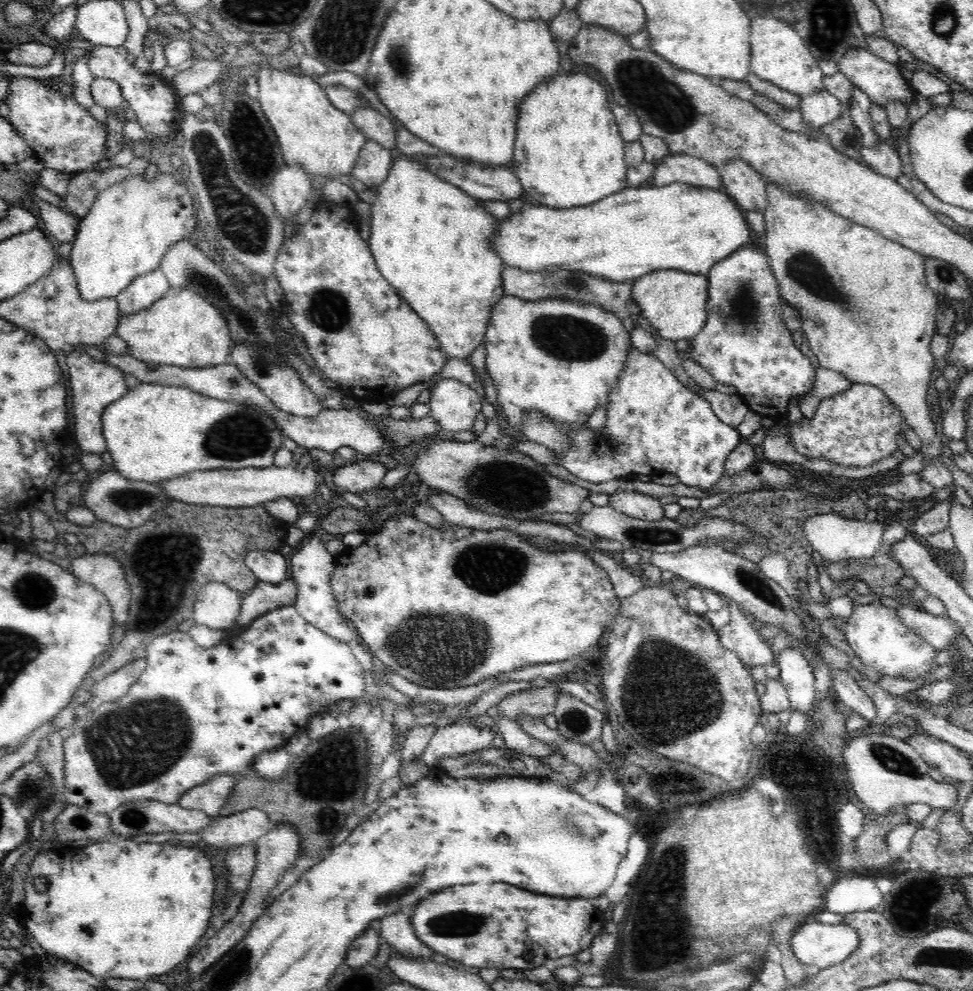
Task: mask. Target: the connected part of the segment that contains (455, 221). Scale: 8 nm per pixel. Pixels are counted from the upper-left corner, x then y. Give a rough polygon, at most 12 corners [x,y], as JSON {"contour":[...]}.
{"contour":[[414,155],[371,205],[377,267],[446,361],[504,296],[499,222]]}

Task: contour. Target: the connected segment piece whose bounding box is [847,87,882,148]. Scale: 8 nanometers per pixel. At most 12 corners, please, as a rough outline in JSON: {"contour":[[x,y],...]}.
{"contour":[[857,87],[847,110],[866,148],[881,142],[866,93]]}

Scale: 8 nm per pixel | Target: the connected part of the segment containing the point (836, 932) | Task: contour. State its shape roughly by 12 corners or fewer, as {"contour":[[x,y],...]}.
{"contour":[[847,924],[800,925],[793,955],[809,969],[834,966],[859,945]]}

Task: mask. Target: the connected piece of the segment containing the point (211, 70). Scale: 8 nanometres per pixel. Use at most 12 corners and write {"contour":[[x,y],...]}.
{"contour":[[202,60],[176,74],[179,99],[217,82],[225,61]]}

